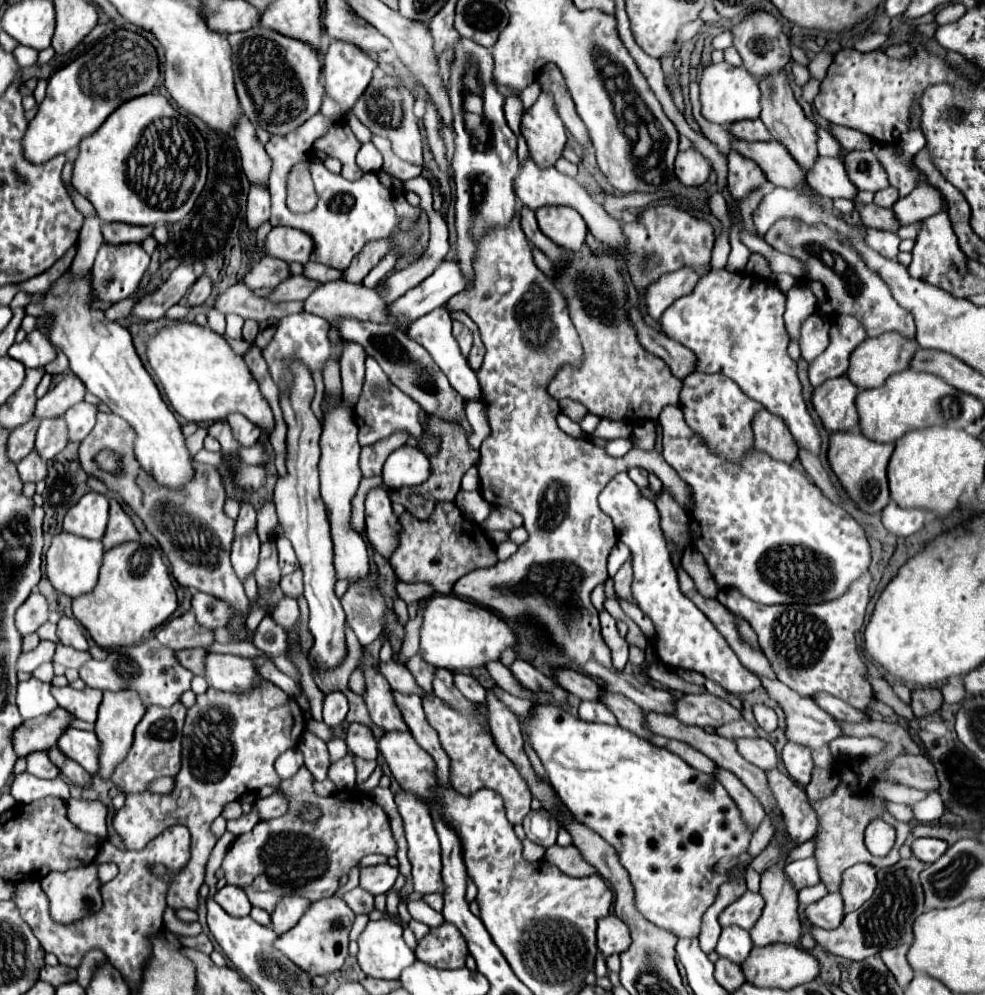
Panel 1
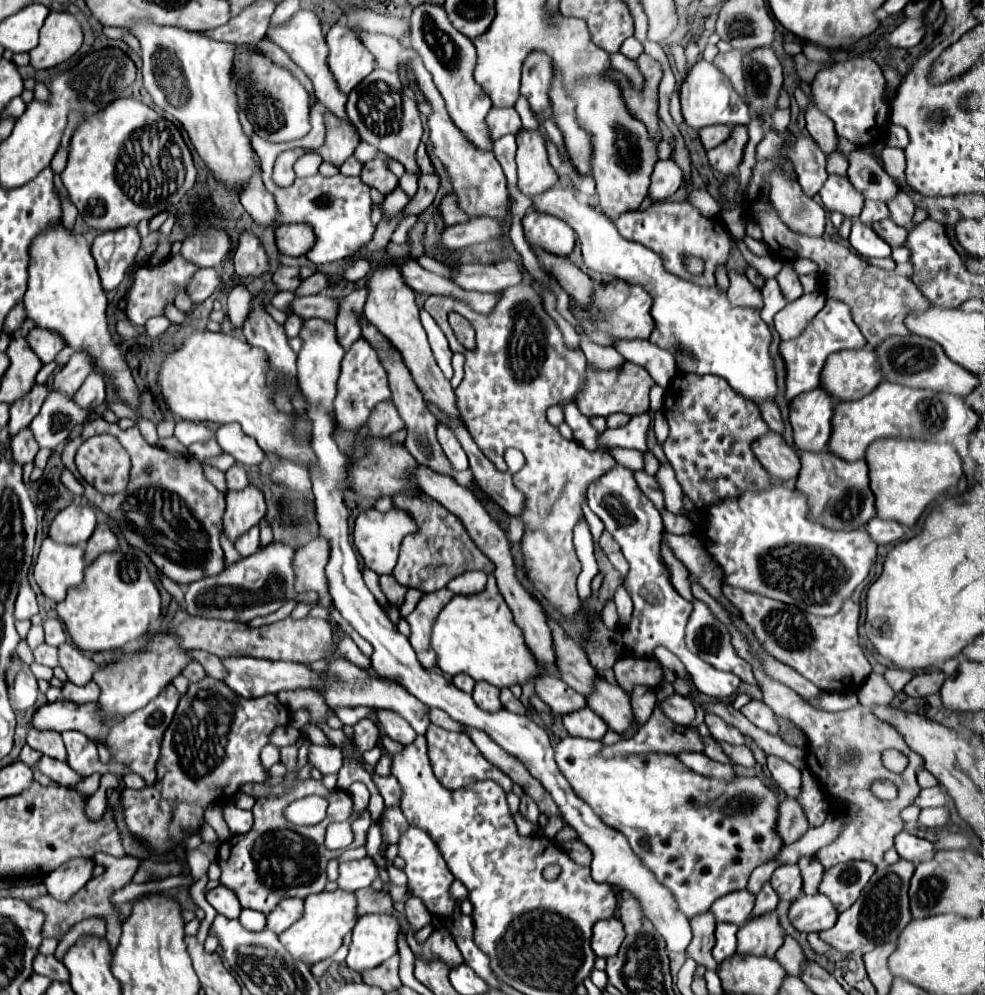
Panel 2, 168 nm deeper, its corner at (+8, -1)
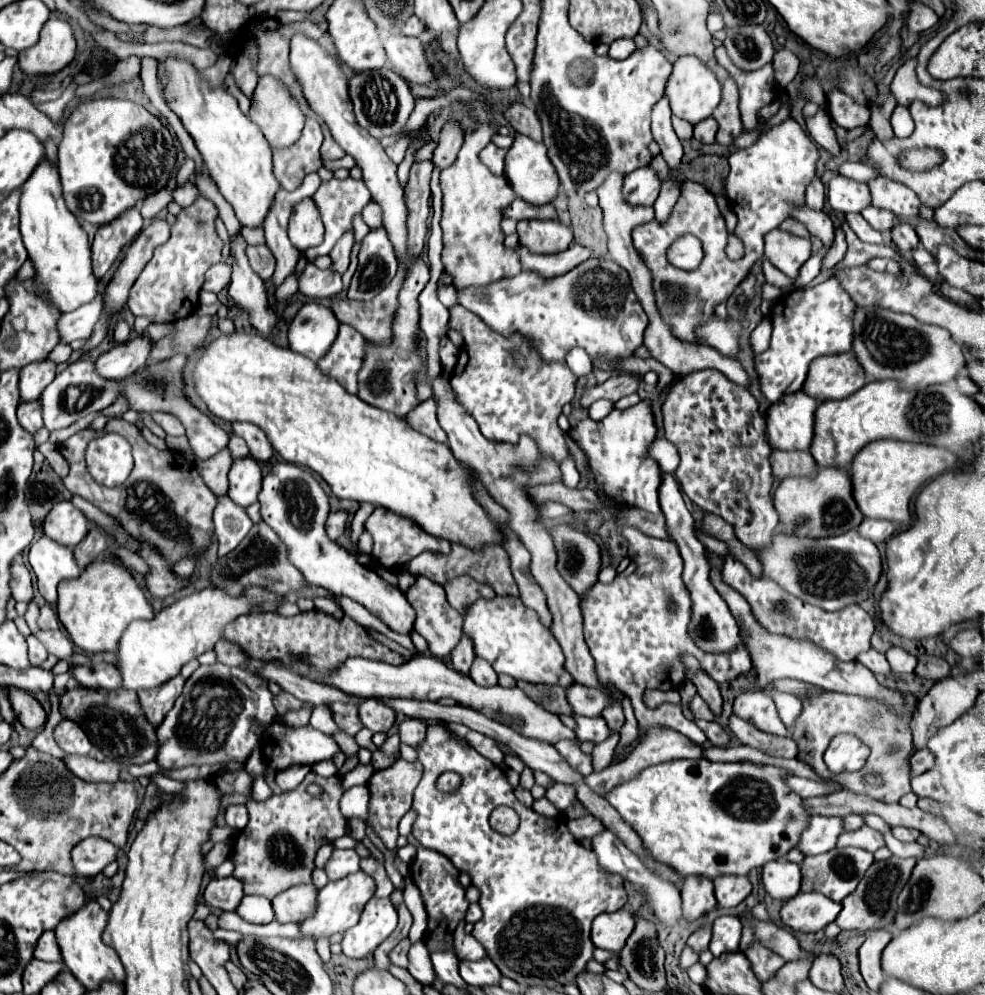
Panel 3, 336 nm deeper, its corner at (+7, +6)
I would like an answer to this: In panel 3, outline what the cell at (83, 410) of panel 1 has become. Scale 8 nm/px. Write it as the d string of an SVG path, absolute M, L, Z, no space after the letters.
M147 333L111 347L97 357L97 373L105 379L125 379L145 365L151 353L151 337Z

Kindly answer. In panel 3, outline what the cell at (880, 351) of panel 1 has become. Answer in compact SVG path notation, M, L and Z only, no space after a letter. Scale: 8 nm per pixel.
M853 353L819 357L811 363L809 375L801 387L819 401L843 399L865 385L865 373Z

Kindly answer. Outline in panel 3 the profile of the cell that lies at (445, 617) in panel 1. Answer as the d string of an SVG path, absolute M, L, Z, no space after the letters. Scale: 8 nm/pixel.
M495 597L491 601L475 601L463 617L463 631L473 639L475 655L487 659L495 673L511 675L529 683L571 687L575 681L567 675L565 655L547 627L543 627L537 611L523 605L519 597Z

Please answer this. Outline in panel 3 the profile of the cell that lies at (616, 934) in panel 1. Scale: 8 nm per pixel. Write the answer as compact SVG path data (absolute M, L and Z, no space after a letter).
M619 909L615 913L601 913L591 927L593 945L611 953L619 953L625 947L629 935L633 933L633 927L635 917L625 909Z

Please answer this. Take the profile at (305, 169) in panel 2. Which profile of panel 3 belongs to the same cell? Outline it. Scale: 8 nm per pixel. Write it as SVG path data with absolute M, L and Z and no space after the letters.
M309 173L305 177L305 181L301 183L299 189L295 189L293 193L281 189L273 201L273 207L263 223L265 229L265 239L267 239L267 247L275 257L275 273L271 277L273 287L279 287L297 267L297 259L299 259L299 249L295 249L287 237L287 223L289 223L289 215L291 209L295 207L295 203L299 203L299 199L303 197L311 197L321 185L321 179L317 173Z

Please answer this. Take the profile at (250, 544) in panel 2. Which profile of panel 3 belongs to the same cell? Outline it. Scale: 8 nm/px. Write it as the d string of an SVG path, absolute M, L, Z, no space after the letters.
M221 495L221 497L217 497L213 525L215 525L215 537L219 541L217 555L223 557L227 553L231 553L245 539L245 535L249 533L253 523L247 517L247 513L243 511L243 507L241 509L235 507L235 503L231 503L229 495Z

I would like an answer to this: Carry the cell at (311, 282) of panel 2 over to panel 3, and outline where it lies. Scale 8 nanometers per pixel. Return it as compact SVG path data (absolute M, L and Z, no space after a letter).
M347 231L347 235L343 235L343 239L339 239L339 243L335 243L335 247L331 251L331 259L333 259L331 271L337 271L337 273L345 273L347 271L353 243L355 243L353 231Z

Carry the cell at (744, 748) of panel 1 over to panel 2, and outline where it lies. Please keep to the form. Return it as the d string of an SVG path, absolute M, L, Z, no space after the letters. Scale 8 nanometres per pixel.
M706 714L706 726L710 728L710 734L718 740L718 742L726 742L726 744L732 744L732 746L748 746L748 742L746 742L746 736L740 732L740 730L736 730L736 728L732 728L732 726L728 726L726 722L722 722L718 716L714 716L714 714Z

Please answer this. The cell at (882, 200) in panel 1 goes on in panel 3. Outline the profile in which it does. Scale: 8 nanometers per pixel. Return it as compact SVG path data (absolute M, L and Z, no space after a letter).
M869 205L865 211L861 211L861 215L865 217L865 221L873 227L873 229L877 229L877 231L881 231L881 233L889 233L891 231L891 227L897 223L895 221L895 215L891 215L891 211L885 211L885 209L877 209L877 207L873 207L873 205Z

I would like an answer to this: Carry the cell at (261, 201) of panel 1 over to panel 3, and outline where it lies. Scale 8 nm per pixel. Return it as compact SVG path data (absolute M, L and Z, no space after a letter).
M261 245L261 247L247 247L247 257L249 257L249 263L251 263L253 271L263 281L269 281L273 271L275 271L275 259L273 259L271 251L265 245Z

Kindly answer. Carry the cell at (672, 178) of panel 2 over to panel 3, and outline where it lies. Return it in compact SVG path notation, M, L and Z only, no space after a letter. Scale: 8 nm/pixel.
M651 167L635 169L623 179L623 195L627 195L627 203L635 205L653 205L661 189L661 181Z

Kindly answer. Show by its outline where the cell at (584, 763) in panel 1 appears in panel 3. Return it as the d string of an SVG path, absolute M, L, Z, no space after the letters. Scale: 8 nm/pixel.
M675 759L675 761L667 761L667 763L659 763L653 765L649 769L643 769L639 775L635 775L631 781L615 787L611 793L607 793L607 801L619 811L619 815L637 831L637 835L641 837L641 841L645 843L645 847L651 851L651 855L661 861L671 865L679 875L689 877L689 875L705 875L705 877L719 877L719 875L747 875L751 869L759 869L763 867L767 861L773 859L781 859L785 857L793 847L797 847L799 843L799 833L803 833L803 827L807 827L807 819L809 813L803 807L803 799L799 795L795 795L787 783L785 777L789 773L781 767L775 765L755 765L755 763L747 763L747 761L737 761L737 763L713 763L707 759Z

